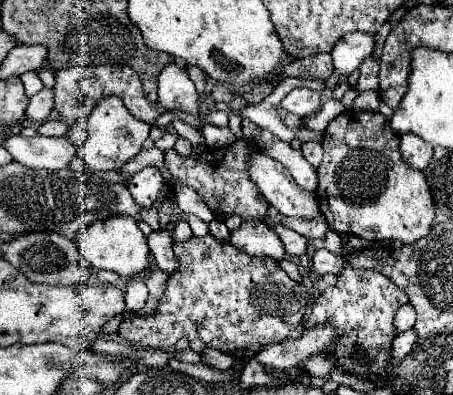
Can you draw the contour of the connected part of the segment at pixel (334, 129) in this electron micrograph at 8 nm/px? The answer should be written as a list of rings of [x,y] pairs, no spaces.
[[[345,111],[337,119],[333,119],[323,135],[323,161],[317,169],[319,185],[317,185],[317,203],[321,215],[325,215],[329,227],[339,235],[357,235],[365,241],[377,239],[397,239],[405,245],[411,245],[425,237],[435,219],[435,205],[429,193],[429,185],[421,171],[411,169],[399,153],[399,135],[395,135],[389,127],[389,121],[381,113],[367,111]]]

